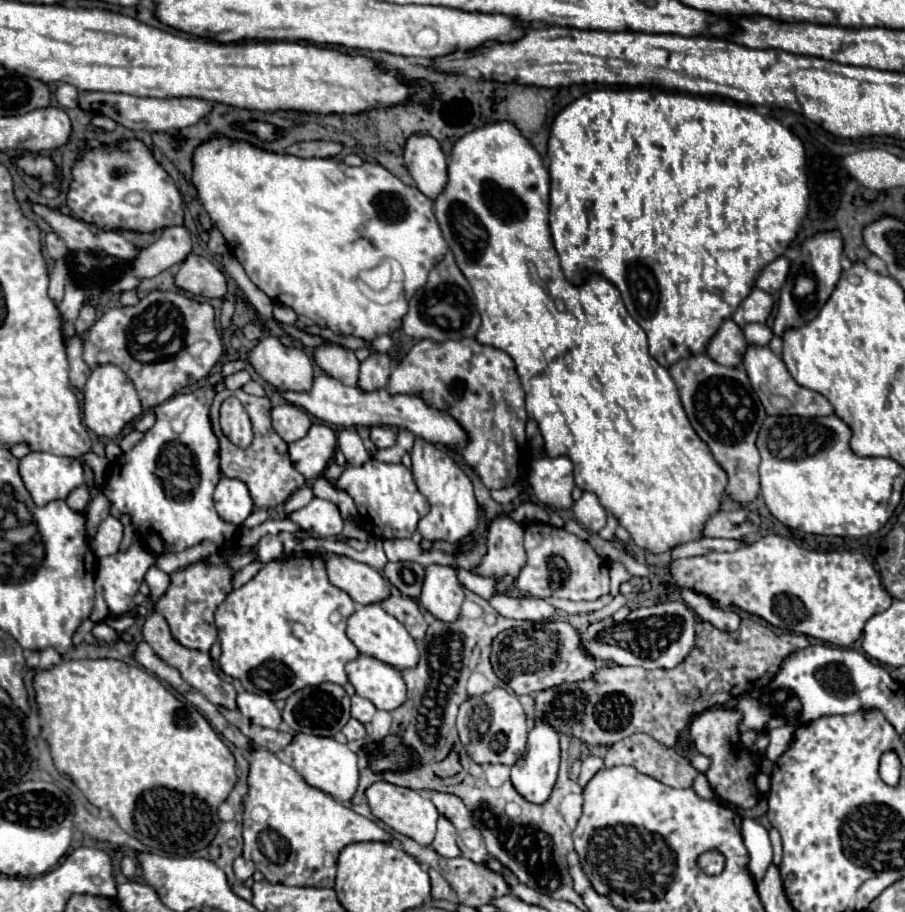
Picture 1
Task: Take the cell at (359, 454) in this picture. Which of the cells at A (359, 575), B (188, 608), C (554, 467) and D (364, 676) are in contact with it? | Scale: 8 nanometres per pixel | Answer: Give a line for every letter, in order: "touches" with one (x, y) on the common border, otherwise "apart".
A: apart
B: apart
C: apart
D: apart

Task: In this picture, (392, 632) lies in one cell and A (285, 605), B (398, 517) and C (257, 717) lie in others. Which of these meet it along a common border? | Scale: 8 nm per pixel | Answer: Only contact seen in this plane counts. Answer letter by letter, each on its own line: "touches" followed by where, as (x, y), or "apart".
A: touches (346, 632)
B: apart
C: apart

